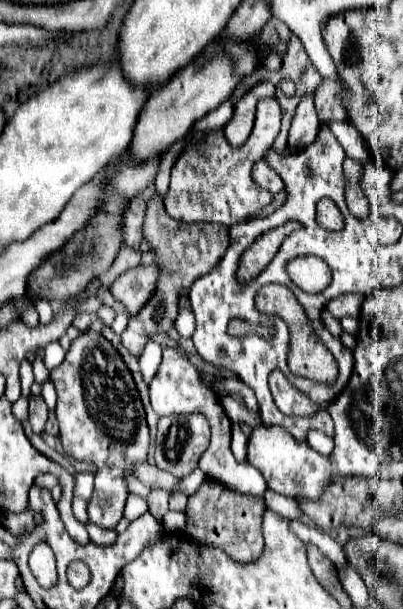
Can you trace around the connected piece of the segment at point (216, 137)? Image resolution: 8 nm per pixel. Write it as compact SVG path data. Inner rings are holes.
M263 98L257 110L257 124L243 146L233 148L223 130L207 132L205 144L201 148L185 150L175 166L171 168L171 184L165 194L167 214L183 222L219 222L233 226L247 216L261 212L273 202L273 194L263 190L253 182L251 168L257 160L263 158L265 150L275 142L281 130L281 106L277 98Z

